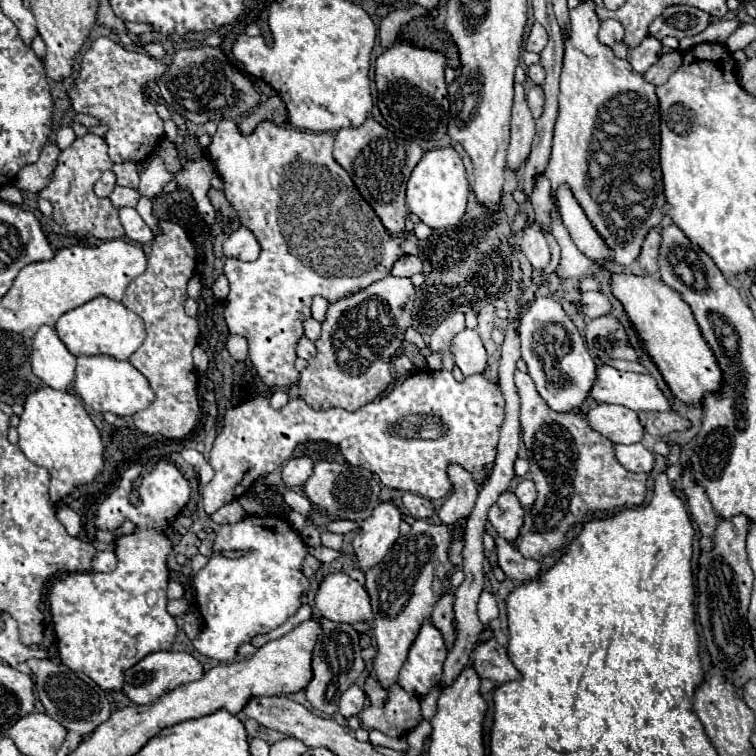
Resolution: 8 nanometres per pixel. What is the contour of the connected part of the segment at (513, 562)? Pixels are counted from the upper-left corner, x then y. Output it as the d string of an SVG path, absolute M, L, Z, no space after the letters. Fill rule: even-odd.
M497 535L495 545L498 546L498 566L510 580L532 580L540 572L540 564L536 560L522 558L504 538Z

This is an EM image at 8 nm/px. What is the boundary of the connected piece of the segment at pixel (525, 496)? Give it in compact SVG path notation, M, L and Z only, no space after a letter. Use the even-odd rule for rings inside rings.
M520 478L516 488L514 488L514 494L518 496L518 500L520 500L520 504L524 508L530 508L534 504L534 500L536 500L536 486L534 486L534 482L530 478Z

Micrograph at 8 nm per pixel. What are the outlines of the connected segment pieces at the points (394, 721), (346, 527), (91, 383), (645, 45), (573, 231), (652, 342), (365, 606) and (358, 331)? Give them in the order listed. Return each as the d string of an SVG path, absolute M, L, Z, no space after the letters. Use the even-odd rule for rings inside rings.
M370 676L364 682L364 690L372 706L362 710L362 726L376 728L386 736L404 736L422 722L420 700L404 692L398 684L394 684L390 690L384 690L378 686L376 678Z
M332 520L328 526L326 526L328 532L334 532L334 534L348 534L354 530L354 522L350 520Z
M104 354L78 356L76 376L74 376L72 386L74 386L74 392L84 400L86 406L98 412L112 412L118 416L132 416L134 412L144 410L154 400L154 392L148 380L128 360L116 360Z
M648 36L648 38L644 38L636 48L630 50L630 58L628 58L628 60L630 60L630 64L632 64L632 68L634 68L636 72L644 74L654 62L658 62L660 52L662 52L660 40Z
M560 186L560 190L556 190L556 210L560 214L560 220L564 222L564 228L570 232L572 242L584 256L596 262L612 260L612 250L604 246L604 238L596 234L596 228L592 226L592 222L588 222L584 208L576 202L576 198L572 198L568 186Z
M610 274L610 288L614 298L620 300L638 340L642 342L644 352L658 366L664 382L668 384L672 396L686 406L702 404L706 394L714 394L724 386L724 374L712 348L704 342L700 326L692 318L692 308L676 290L672 290L662 280L656 280L646 274Z
M342 572L322 580L314 606L332 622L372 622L372 606L366 588Z
M386 276L384 280L374 282L372 286L332 302L326 312L326 320L322 322L322 334L314 342L316 344L316 356L308 360L308 368L300 372L298 382L298 394L302 400L306 400L308 406L316 410L324 410L330 406L338 406L344 410L358 410L360 406L372 402L376 396L380 396L386 386L390 384L390 362L392 354L400 348L404 340L404 332L412 322L412 306L414 306L416 290L410 282L410 278L394 278Z

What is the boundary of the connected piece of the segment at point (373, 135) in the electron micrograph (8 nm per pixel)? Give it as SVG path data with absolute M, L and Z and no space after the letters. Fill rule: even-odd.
M366 118L364 124L358 128L342 128L336 132L336 162L350 174L364 200L372 206L372 210L378 214L384 228L392 236L404 232L404 218L408 214L404 202L406 182L422 154L424 150L416 142L394 136L394 132L378 124L374 118Z

